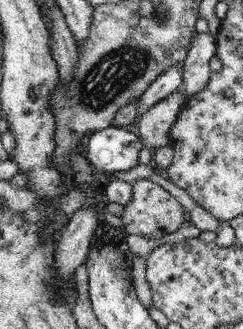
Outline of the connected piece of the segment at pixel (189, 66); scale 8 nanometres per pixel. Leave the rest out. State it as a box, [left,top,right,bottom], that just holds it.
[182,33,216,98]

